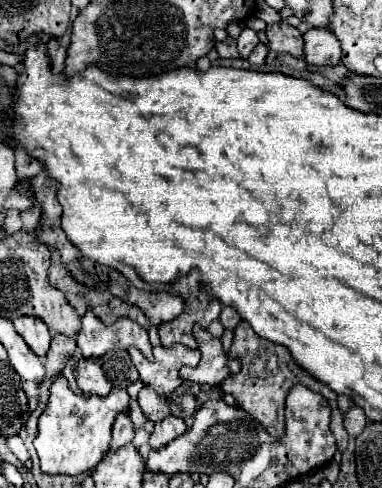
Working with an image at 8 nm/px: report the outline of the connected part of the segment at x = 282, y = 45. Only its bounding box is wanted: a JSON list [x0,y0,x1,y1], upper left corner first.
[265,22,303,58]

